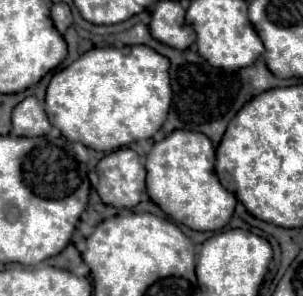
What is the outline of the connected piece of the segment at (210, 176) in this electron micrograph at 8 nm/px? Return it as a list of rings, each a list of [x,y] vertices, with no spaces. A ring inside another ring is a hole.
[[[184,129],[172,131],[148,153],[146,171],[150,199],[176,223],[194,231],[220,231],[228,225],[236,207],[236,197],[220,185],[214,173],[214,145],[206,135]]]

